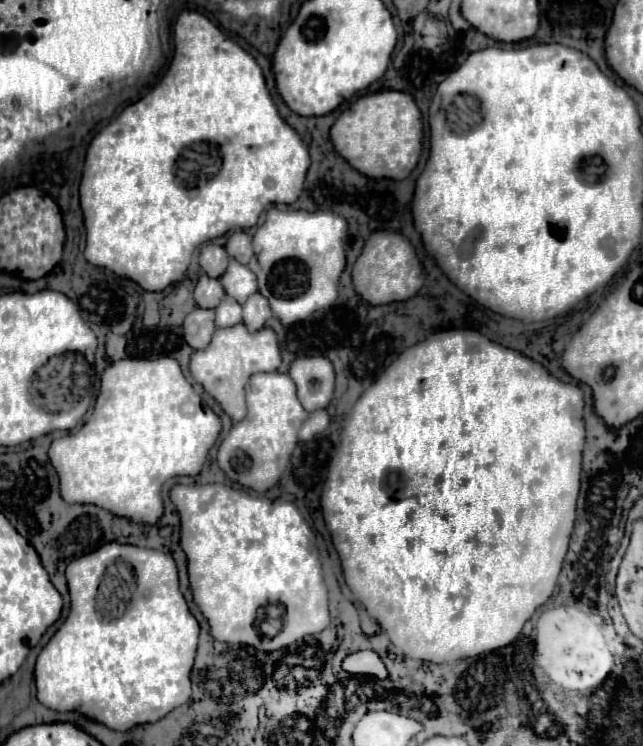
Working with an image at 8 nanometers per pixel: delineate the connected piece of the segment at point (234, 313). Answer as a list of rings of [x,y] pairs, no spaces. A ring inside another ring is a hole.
[[[225,296],[219,304],[219,308],[215,308],[215,326],[217,328],[227,328],[227,326],[235,326],[241,322],[241,306],[231,300],[229,296]]]

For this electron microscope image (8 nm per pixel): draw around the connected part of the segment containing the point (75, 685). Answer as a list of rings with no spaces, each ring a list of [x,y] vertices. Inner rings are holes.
[[[105,544],[103,548],[73,560],[67,566],[67,586],[71,594],[71,612],[55,636],[37,656],[35,684],[37,700],[57,712],[79,712],[89,720],[101,722],[111,730],[131,730],[139,724],[149,724],[161,720],[173,708],[185,704],[191,696],[191,668],[199,638],[199,624],[189,614],[187,602],[179,592],[177,566],[171,556],[137,546],[125,544]],[[117,558],[127,560],[135,572],[135,592],[133,606],[127,606],[127,614],[117,614],[117,618],[103,618],[97,610],[97,594],[103,574],[111,562]]]

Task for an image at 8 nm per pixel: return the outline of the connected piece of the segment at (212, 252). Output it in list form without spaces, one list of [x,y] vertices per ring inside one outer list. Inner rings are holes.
[[[203,244],[201,252],[199,252],[199,266],[201,270],[211,276],[211,278],[221,278],[225,268],[227,268],[229,256],[225,252],[225,248],[215,246],[215,244]]]

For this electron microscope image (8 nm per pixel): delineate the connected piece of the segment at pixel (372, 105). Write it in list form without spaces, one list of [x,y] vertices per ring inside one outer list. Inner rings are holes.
[[[383,90],[359,98],[337,118],[331,128],[331,142],[335,150],[355,170],[369,178],[407,178],[421,156],[421,138],[423,124],[413,96],[395,90]]]

